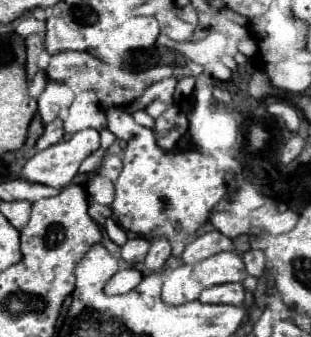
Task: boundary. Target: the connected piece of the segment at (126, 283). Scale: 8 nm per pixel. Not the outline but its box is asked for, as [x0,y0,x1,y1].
[105,268,143,294]

